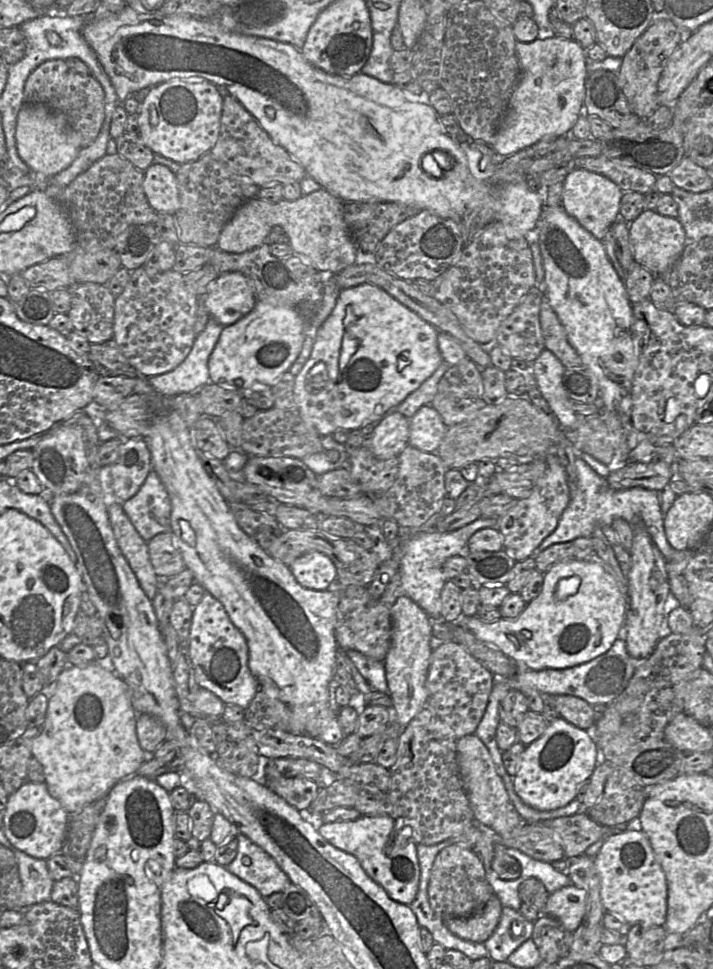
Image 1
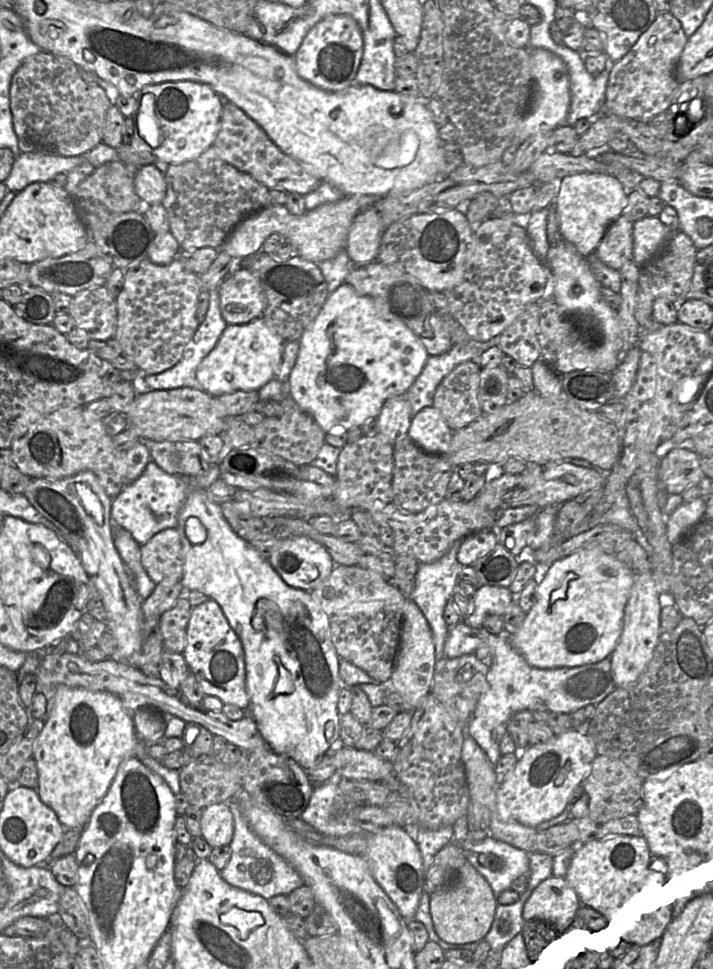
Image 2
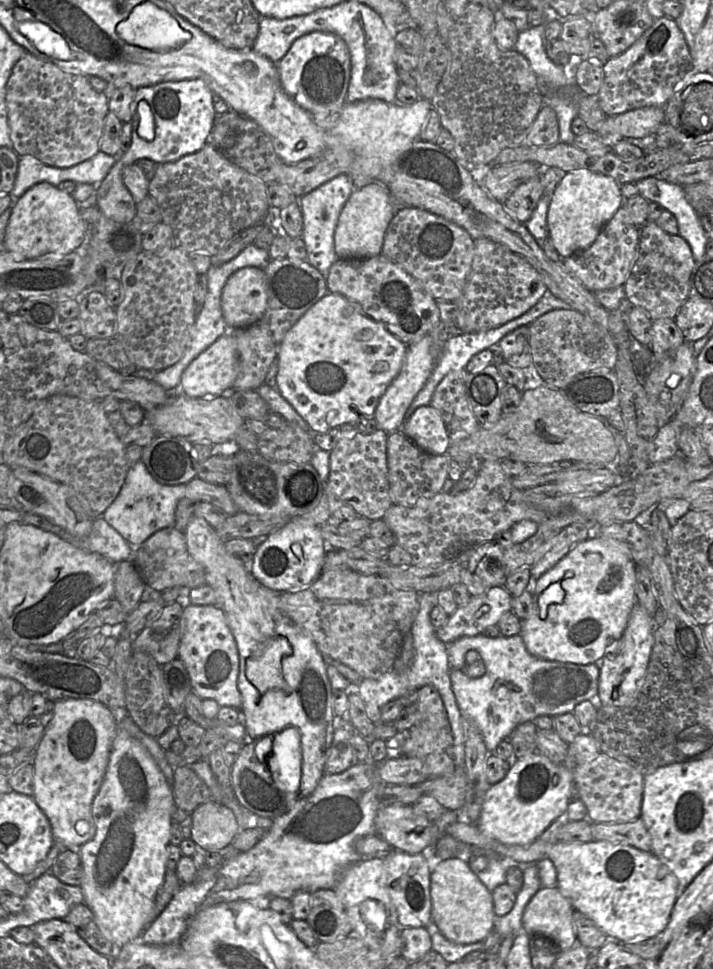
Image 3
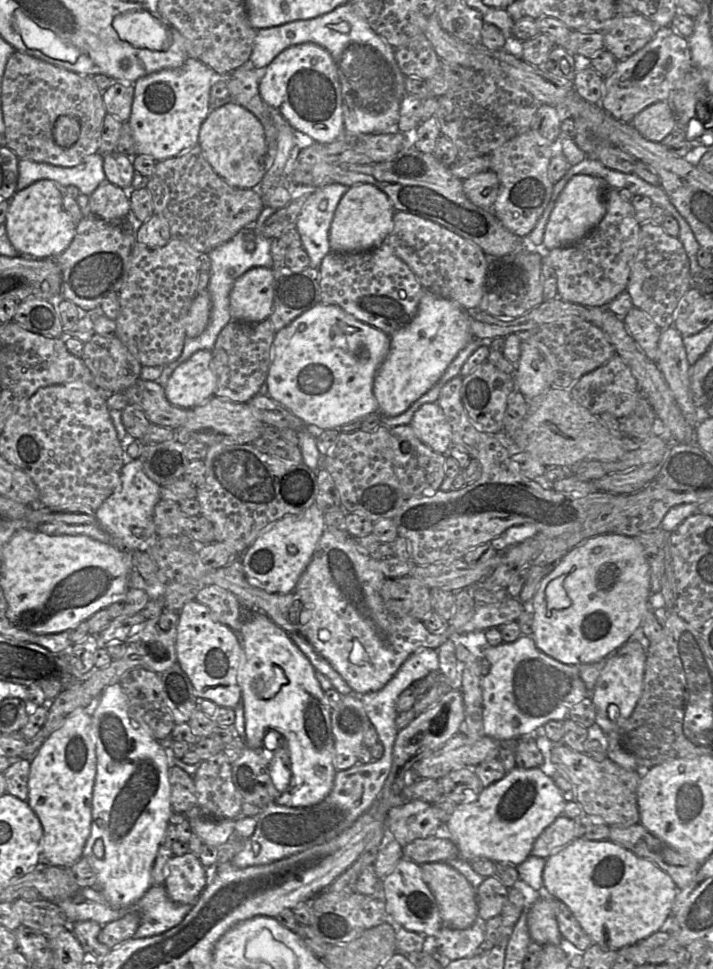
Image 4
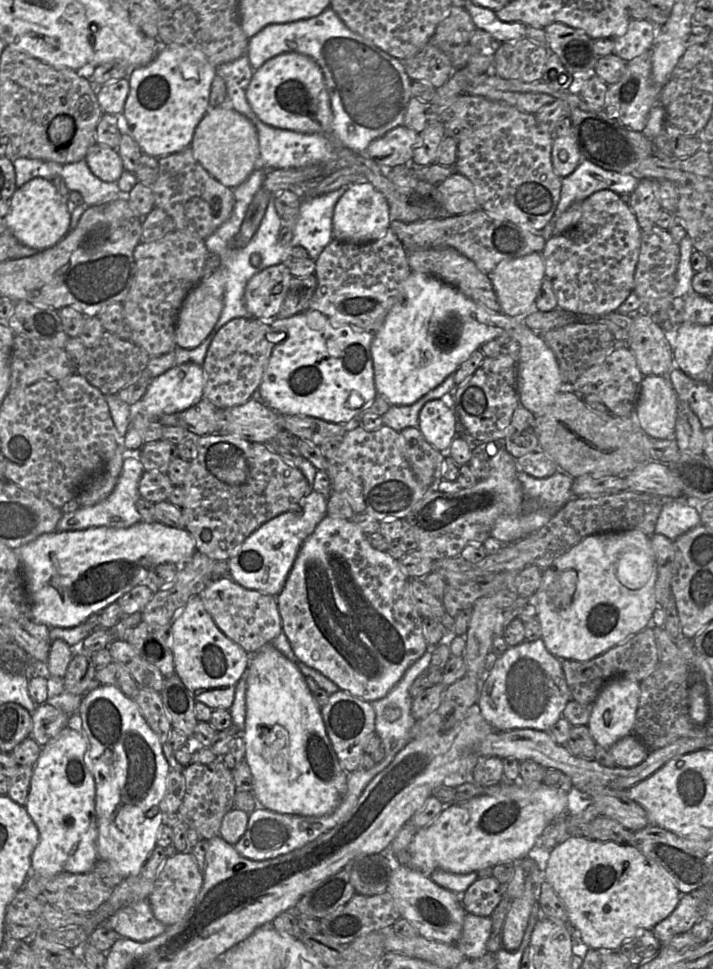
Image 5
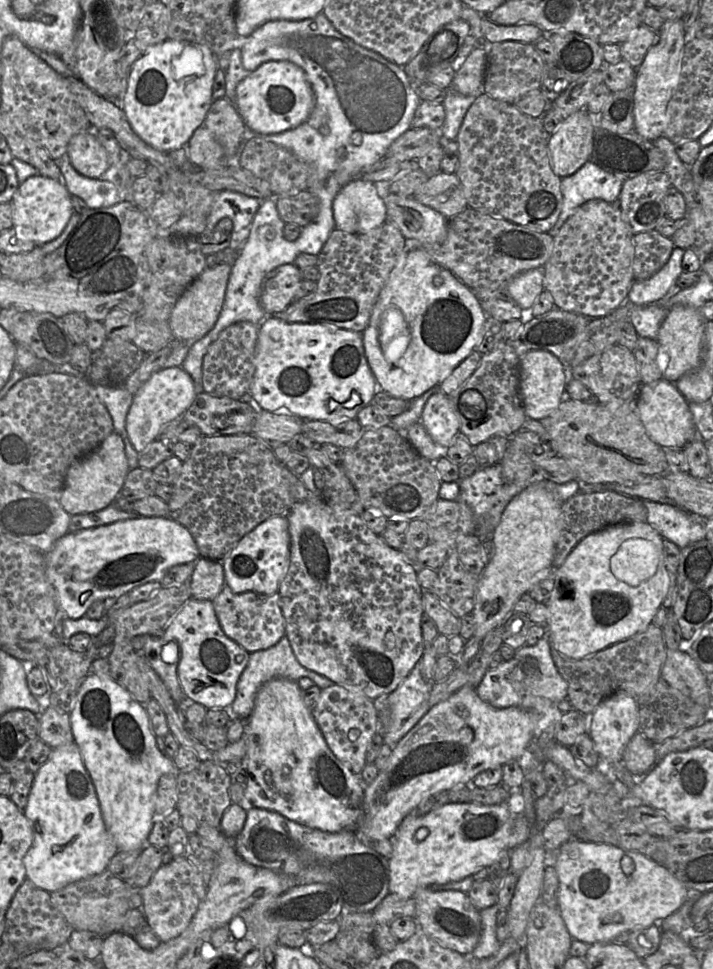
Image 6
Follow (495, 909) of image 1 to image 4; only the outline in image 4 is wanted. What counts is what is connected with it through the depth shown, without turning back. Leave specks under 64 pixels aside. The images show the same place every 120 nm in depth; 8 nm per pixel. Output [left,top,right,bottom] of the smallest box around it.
[421,862,478,930]

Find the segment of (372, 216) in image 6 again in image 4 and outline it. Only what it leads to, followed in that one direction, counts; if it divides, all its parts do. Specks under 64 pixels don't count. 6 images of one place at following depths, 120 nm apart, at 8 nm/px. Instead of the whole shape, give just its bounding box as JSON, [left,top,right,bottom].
[329,184,395,253]

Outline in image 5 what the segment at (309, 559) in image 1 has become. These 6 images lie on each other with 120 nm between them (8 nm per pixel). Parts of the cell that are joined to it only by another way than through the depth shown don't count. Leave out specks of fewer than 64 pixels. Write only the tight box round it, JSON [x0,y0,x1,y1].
[228,491,327,599]

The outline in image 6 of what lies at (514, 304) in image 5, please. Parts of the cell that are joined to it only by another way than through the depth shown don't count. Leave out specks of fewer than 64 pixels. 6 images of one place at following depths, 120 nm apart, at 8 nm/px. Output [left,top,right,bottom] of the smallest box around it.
[506,267,544,310]

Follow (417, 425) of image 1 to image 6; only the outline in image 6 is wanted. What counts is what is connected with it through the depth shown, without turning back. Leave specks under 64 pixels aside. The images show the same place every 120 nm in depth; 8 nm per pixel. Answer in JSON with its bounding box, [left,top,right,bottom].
[421,391,459,447]

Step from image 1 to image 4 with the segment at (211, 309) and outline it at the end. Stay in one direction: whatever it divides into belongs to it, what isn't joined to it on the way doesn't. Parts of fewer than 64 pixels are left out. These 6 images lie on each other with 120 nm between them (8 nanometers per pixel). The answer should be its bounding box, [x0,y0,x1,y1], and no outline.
[230,267,274,323]

